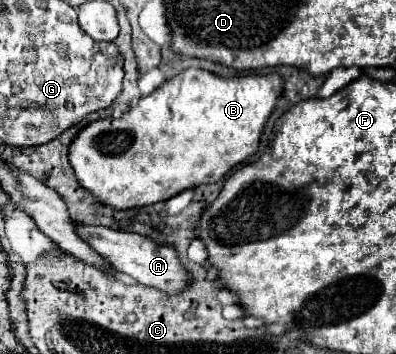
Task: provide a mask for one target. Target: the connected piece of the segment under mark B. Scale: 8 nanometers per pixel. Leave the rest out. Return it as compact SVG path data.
M185 69L165 81L151 95L143 97L141 103L129 109L123 117L97 119L89 123L73 139L69 147L69 161L81 187L91 191L99 203L113 209L131 209L167 201L189 187L219 181L237 163L255 155L263 127L281 93L283 77L279 73L219 77L205 69Z

